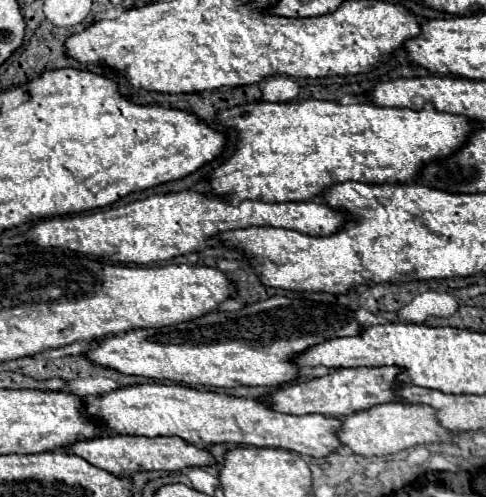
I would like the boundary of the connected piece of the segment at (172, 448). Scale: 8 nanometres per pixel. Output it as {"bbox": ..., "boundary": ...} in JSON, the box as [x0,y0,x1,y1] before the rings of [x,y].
{"bbox":[65,436,213,476],"boundary":[[[97,436],[91,440],[81,440],[65,448],[67,454],[81,456],[89,464],[111,472],[115,476],[131,476],[135,472],[143,470],[183,470],[189,466],[207,466],[213,464],[213,458],[207,450],[201,450],[197,446],[191,446],[183,442],[177,436],[159,436],[159,438],[147,438],[147,436]]]}

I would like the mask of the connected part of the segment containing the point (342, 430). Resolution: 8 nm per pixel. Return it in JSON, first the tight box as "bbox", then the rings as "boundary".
{"bbox":[335,402,453,456],"boundary":[[[389,402],[353,412],[351,416],[343,416],[339,420],[341,426],[335,432],[339,442],[359,456],[385,456],[417,444],[451,442],[453,438],[453,432],[449,432],[435,420],[435,412],[429,406],[409,406],[401,402]]]}

